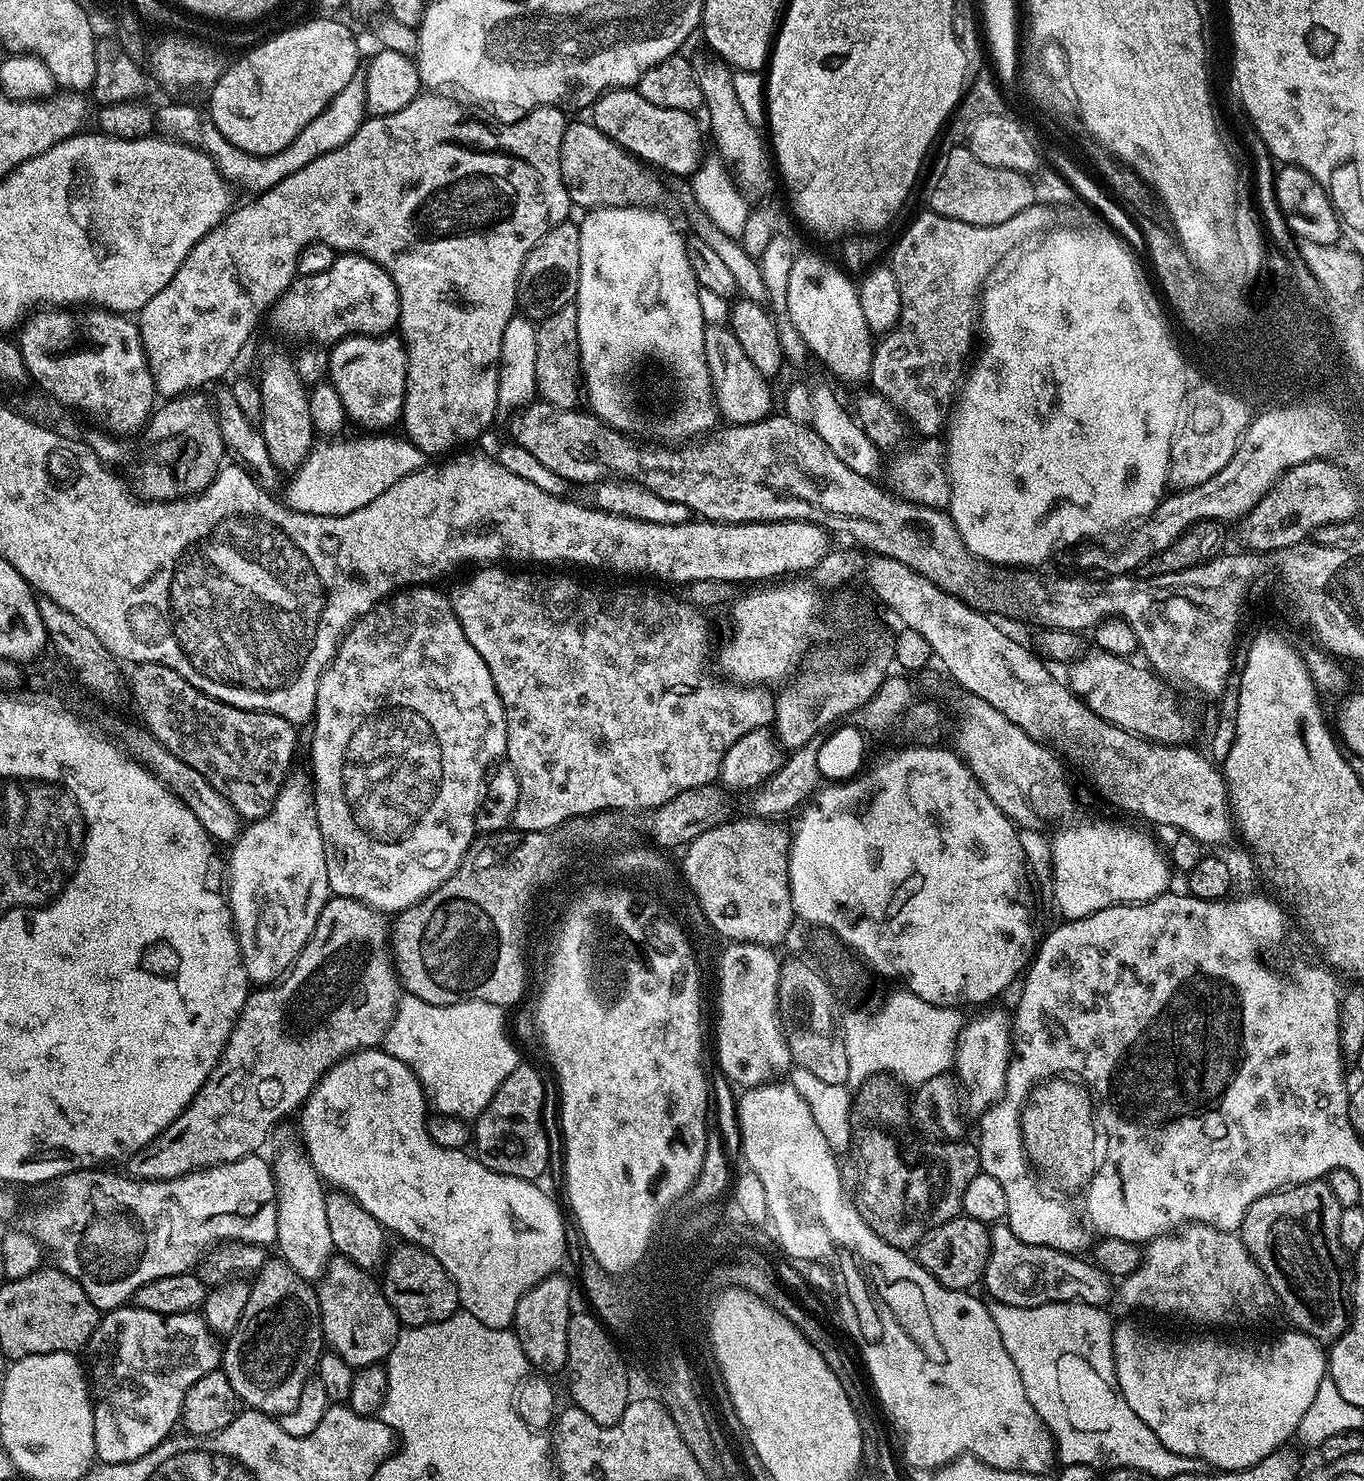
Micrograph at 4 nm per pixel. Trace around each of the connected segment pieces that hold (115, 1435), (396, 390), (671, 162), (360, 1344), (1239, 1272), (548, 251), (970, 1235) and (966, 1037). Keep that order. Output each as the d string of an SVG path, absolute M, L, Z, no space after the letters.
M125 1306L115 1308L114 1311L101 1315L100 1325L96 1327L94 1334L88 1340L86 1349L86 1355L88 1355L86 1372L90 1377L90 1395L92 1398L92 1413L94 1414L94 1446L96 1447L96 1460L100 1464L134 1462L138 1458L142 1458L142 1454L150 1454L152 1448L157 1448L163 1440L167 1440L169 1436L173 1435L175 1428L172 1427L177 1427L180 1424L180 1411L182 1410L182 1402L186 1398L186 1390L190 1390L190 1386L194 1386L194 1382L198 1382L198 1378L217 1371L218 1365L221 1363L222 1352L218 1344L216 1348L215 1342L217 1343L214 1334L209 1331L203 1315L199 1311L163 1316L145 1308Z
M396 334L382 336L348 336L331 345L328 353L329 364L327 379L342 400L345 414L349 421L362 424L368 430L388 430L392 423L401 419L404 411L404 391L408 373L408 355L404 342Z
M613 88L605 92L590 105L591 112L590 123L602 130L606 138L661 173L688 178L702 163L700 130L693 113L654 106L642 98L639 90L632 88Z
M336 1254L316 1288L327 1347L337 1352L353 1369L366 1367L368 1364L379 1365L390 1354L402 1331L396 1311L390 1306L377 1281L375 1284L368 1276L371 1275L365 1269L354 1266L354 1262Z
M1188 1222L1179 1230L1147 1241L1140 1264L1118 1284L1118 1300L1128 1308L1157 1312L1160 1316L1185 1316L1196 1324L1256 1324L1277 1307L1278 1301L1264 1271L1254 1262L1235 1231L1216 1229L1204 1223Z
M568 219L554 226L528 251L526 262L518 282L516 298L518 308L533 322L539 322L562 310L562 306L573 303L580 277L580 226Z
M961 1214L950 1222L942 1222L931 1228L916 1245L915 1259L919 1260L921 1266L942 1286L961 1290L975 1289L975 1284L977 1287L981 1283L988 1261L989 1231L989 1225Z
M989 1007L987 1010L989 1012L984 1012L981 1014L981 1016L976 1016L967 1021L965 1023L964 1027L961 1028L960 1033L958 1034L956 1038L956 1048L954 1051L954 1076L955 1079L958 1081L959 1087L963 1089L962 1092L962 1100L963 1103L966 1105L967 1111L968 1108L972 1112L976 1112L975 1114L983 1114L985 1111L987 1111L988 1108L991 1108L993 1105L996 1105L1000 1101L1000 1097L1004 1095L1004 1087L1006 1086L1006 1070L1008 1069L1008 1064L1012 1060L1012 1053L1014 1051L1013 1046L1012 1046L1012 1024L1013 1024L1013 1017L1011 1015L1008 1016L1006 1013L1003 1012L1002 1009L1000 1008L992 1008Z

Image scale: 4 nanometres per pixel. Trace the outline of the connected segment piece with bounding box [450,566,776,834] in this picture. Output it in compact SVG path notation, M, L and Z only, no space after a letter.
M484 566L469 578L465 584L457 586L453 592L450 592L452 601L452 609L458 618L458 622L462 626L462 630L466 634L466 638L470 638L470 646L474 646L474 650L478 650L478 654L482 654L482 662L486 662L486 666L490 670L490 678L494 678L494 686L498 690L498 698L502 702L502 710L506 718L506 742L508 750L506 753L507 763L515 768L518 774L518 782L520 789L518 790L518 806L512 815L512 824L515 825L521 833L524 834L544 834L554 827L558 827L560 823L566 822L567 819L575 816L590 815L593 812L602 812L604 809L613 810L643 810L646 808L657 808L662 806L662 802L670 802L670 798L674 798L678 794L682 794L682 790L690 790L697 788L703 784L711 784L719 777L720 767L722 766L722 758L726 754L726 750L730 750L730 746L734 746L734 742L738 742L738 738L742 738L742 734L750 734L750 730L758 730L759 728L768 728L776 718L776 701L773 693L763 692L765 689L760 686L729 686L727 683L719 684L716 680L711 680L704 673L704 632L700 629L700 624L696 620L687 620L682 613L676 608L671 608L668 604L663 604L660 600L655 600L652 596L643 596L640 592L595 592L592 588L583 588L580 584L575 584L572 580L532 580L528 581L524 576L511 576L508 572L499 572L501 569L496 566Z

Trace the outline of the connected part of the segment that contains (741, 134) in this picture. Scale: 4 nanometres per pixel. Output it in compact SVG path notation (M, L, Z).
M718 58L711 59L700 64L699 62L695 63L693 68L698 78L704 110L708 112L710 132L721 156L719 156L719 159L731 168L737 183L741 187L764 190L770 182L770 170L772 171L765 141L763 144L753 126L755 123L751 120L751 117L745 114L741 103L738 102L734 91L733 71L722 60Z

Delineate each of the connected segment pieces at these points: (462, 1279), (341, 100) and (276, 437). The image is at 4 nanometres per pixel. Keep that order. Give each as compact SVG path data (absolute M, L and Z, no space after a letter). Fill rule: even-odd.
M365 1050L356 1052L353 1056L347 1056L334 1065L325 1076L316 1084L316 1089L308 1095L299 1109L300 1116L300 1136L304 1139L302 1143L303 1151L306 1153L308 1161L312 1164L317 1175L324 1181L325 1185L331 1186L335 1191L347 1193L366 1210L366 1214L374 1214L378 1222L393 1237L401 1236L401 1241L414 1244L418 1248L423 1248L448 1272L448 1277L454 1281L457 1290L460 1292L463 1311L468 1312L482 1326L487 1328L506 1328L511 1329L516 1319L516 1307L521 1297L525 1295L537 1284L539 1280L555 1273L556 1268L564 1260L564 1252L569 1251L568 1233L566 1231L566 1221L560 1213L561 1205L556 1205L551 1195L545 1193L539 1187L539 1183L514 1178L506 1174L498 1174L486 1166L482 1166L480 1160L475 1155L467 1151L458 1149L448 1149L438 1146L431 1140L428 1132L428 1120L430 1115L430 1105L424 1095L424 1087L420 1080L412 1073L412 1070L405 1066L398 1058L394 1058L389 1052L383 1050Z
M357 78L346 82L346 86L342 86L342 90L338 90L338 94L334 94L334 98L328 103L326 110L322 110L322 114L318 114L318 118L314 118L314 122L310 122L310 126L306 126L306 130L302 130L302 134L298 134L298 138L294 138L294 142L290 142L290 146L278 150L278 154L255 156L234 146L234 142L230 142L221 134L218 126L214 126L211 111L204 109L203 112L202 109L195 108L192 105L195 103L192 102L168 103L172 104L164 104L161 108L155 109L157 125L169 137L181 140L184 144L190 144L195 148L201 148L212 159L214 166L226 180L233 185L241 184L242 187L249 188L252 194L259 194L278 186L278 182L282 182L282 178L302 170L302 166L310 166L310 162L314 162L314 158L322 158L322 154L330 154L330 150L338 150L338 146L342 146L346 142L350 142L350 138L354 138L354 134L366 119L364 82L363 79Z
M272 352L260 364L258 383L261 390L262 408L258 417L258 429L265 439L270 458L280 470L295 470L314 446L314 429L310 418L309 389L300 380L293 357L284 352Z

